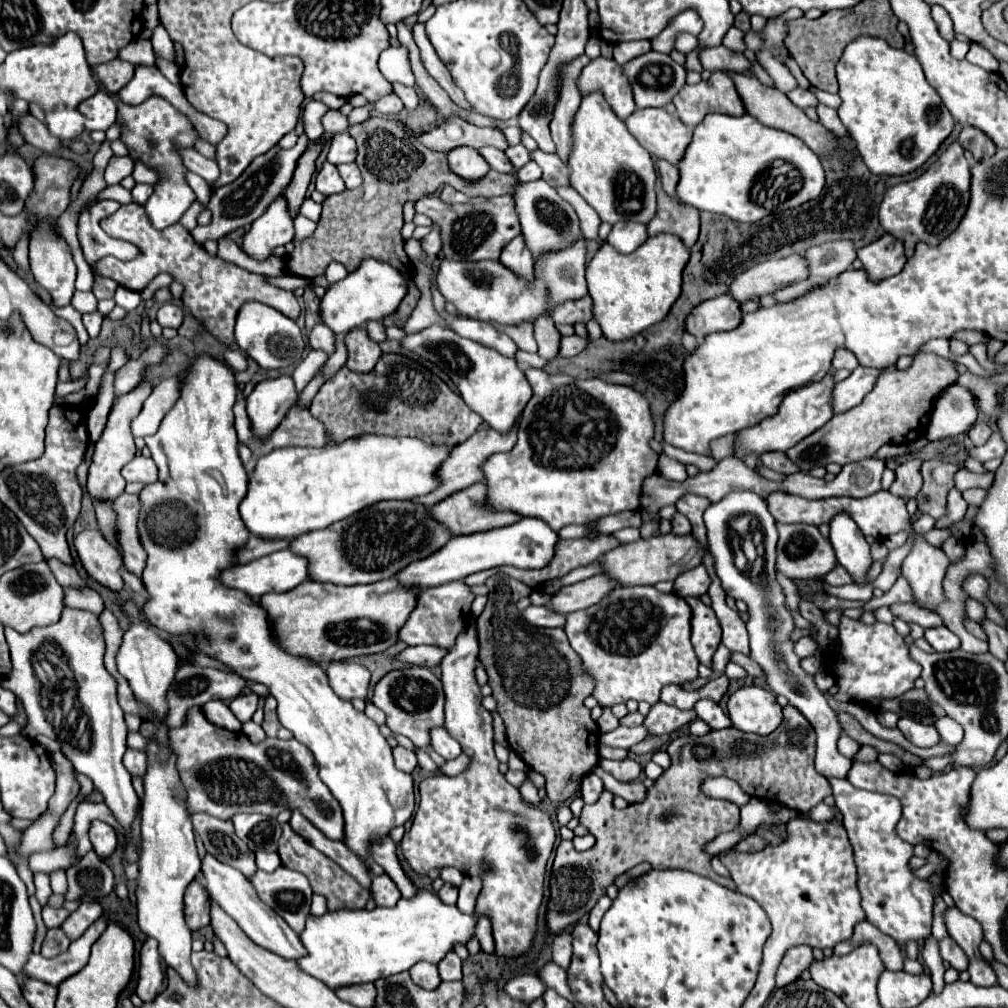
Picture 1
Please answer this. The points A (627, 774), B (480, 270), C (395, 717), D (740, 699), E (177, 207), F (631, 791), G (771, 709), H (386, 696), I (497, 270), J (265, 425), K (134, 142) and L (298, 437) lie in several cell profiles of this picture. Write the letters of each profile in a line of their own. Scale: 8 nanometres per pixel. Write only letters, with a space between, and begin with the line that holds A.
A
B I
C H
D G
E K
F
J
L

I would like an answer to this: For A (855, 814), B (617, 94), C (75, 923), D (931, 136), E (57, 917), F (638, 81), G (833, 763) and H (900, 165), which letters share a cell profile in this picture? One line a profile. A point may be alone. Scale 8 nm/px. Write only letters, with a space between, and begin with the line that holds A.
A
B
C
D H
E
F
G

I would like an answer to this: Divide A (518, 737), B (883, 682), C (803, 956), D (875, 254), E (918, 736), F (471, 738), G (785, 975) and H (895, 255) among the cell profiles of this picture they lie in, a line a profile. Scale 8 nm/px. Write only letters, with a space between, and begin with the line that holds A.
A
B
C G
D H
E
F

